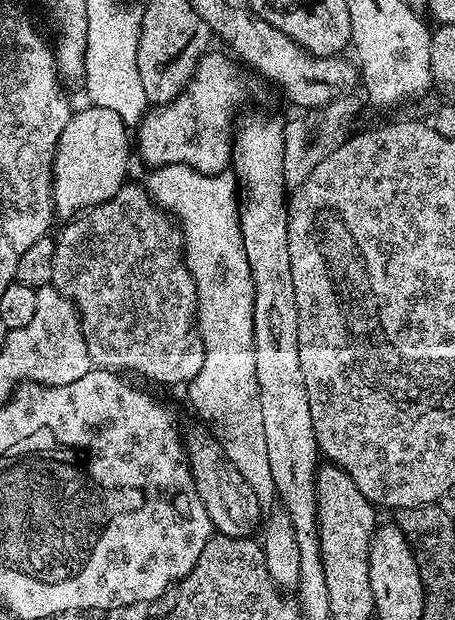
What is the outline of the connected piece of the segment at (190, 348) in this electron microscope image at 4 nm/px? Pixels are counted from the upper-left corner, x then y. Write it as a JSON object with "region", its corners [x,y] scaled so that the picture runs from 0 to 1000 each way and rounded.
{"region":[[[273,298],[244,321],[191,334],[152,355],[119,385],[112,458],[169,497],[200,568],[262,566],[277,573],[284,566],[314,566],[360,610],[409,621],[440,602],[453,574],[431,519],[435,468],[402,413],[387,403],[385,387],[380,392],[365,381],[354,350],[349,335],[312,298]]]}

